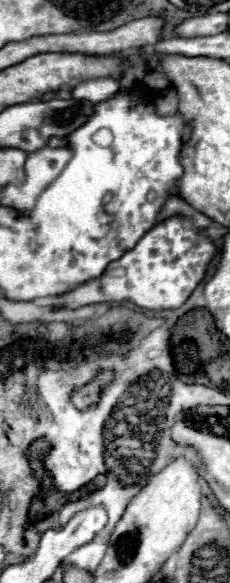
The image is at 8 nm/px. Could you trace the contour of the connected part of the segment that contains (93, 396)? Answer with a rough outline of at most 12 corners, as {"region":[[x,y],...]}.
{"region":[[99,370],[95,378],[71,394],[79,410],[95,406],[113,382],[113,370]]}

